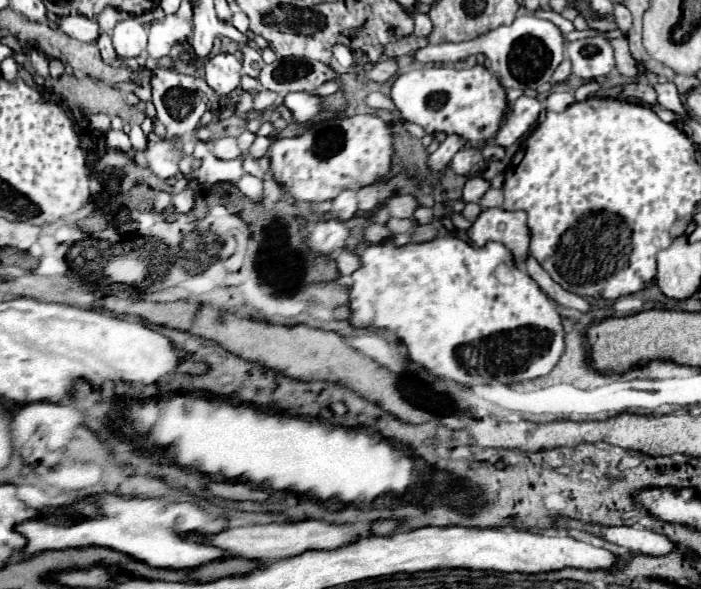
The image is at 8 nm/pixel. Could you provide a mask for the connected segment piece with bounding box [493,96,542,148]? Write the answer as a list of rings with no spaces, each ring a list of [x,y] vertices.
[[[519,96],[503,118],[503,124],[493,138],[493,144],[507,148],[517,142],[537,122],[541,110],[542,104],[538,99]]]

